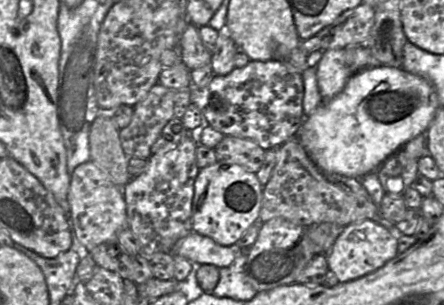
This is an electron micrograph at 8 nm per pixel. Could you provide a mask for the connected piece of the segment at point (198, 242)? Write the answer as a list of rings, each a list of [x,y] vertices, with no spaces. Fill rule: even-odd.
[[[191,231],[175,243],[171,253],[188,259],[195,266],[212,264],[221,268],[229,266],[242,251],[245,250],[237,244],[222,246],[207,236]]]

